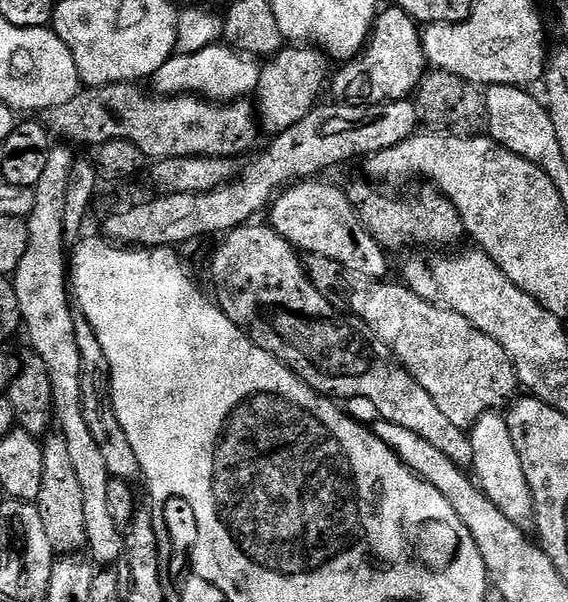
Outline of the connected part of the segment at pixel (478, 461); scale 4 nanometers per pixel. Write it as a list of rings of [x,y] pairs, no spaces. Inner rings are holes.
[[[499,411],[481,415],[481,419],[477,419],[477,423],[469,430],[469,436],[473,447],[470,468],[479,489],[486,497],[493,499],[494,505],[505,514],[509,523],[520,527],[530,526],[535,519],[535,504],[525,471],[521,468],[521,455],[517,455],[517,447],[513,447],[513,435],[509,435],[506,416]]]

